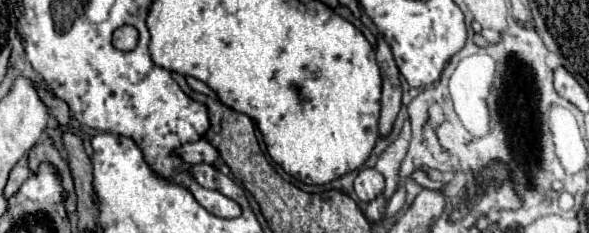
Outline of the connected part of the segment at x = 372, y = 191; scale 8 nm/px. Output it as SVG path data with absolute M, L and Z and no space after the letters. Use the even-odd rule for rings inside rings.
M360 169L354 179L354 191L360 201L368 203L384 191L384 177L376 169Z

